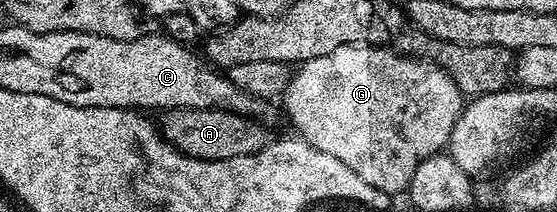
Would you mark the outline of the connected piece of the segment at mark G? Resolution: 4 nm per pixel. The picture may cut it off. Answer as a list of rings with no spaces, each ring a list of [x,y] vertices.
[[[352,44],[304,61],[290,75],[283,103],[284,115],[286,112],[293,119],[301,131],[298,133],[308,139],[312,148],[331,154],[331,158],[339,158],[339,162],[347,162],[347,166],[351,166],[363,182],[396,194],[408,189],[415,170],[423,160],[438,155],[448,145],[451,130],[455,130],[457,119],[461,116],[463,93],[445,69],[430,64],[428,60],[401,56],[372,44]]]

